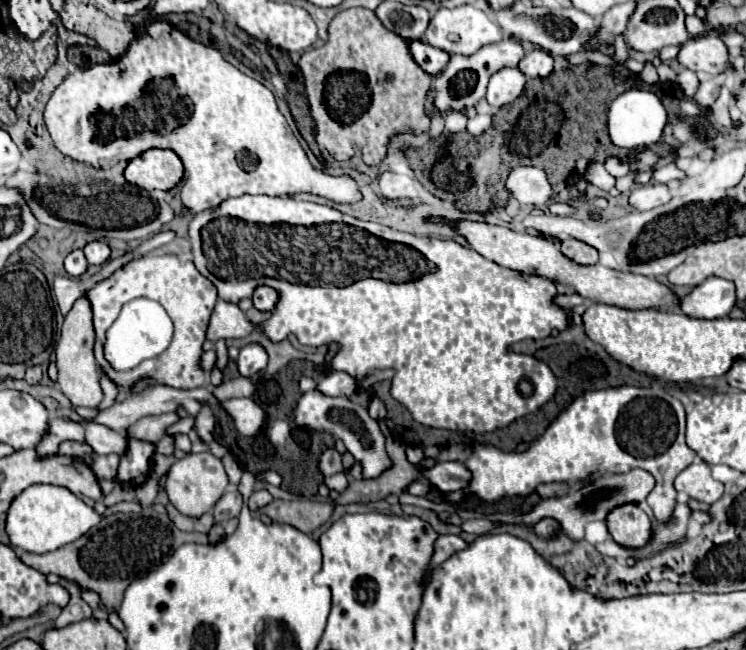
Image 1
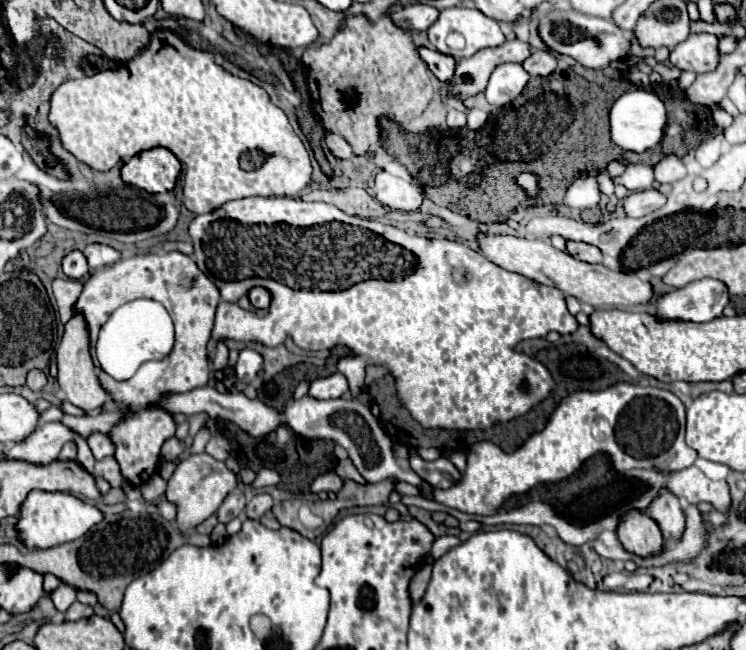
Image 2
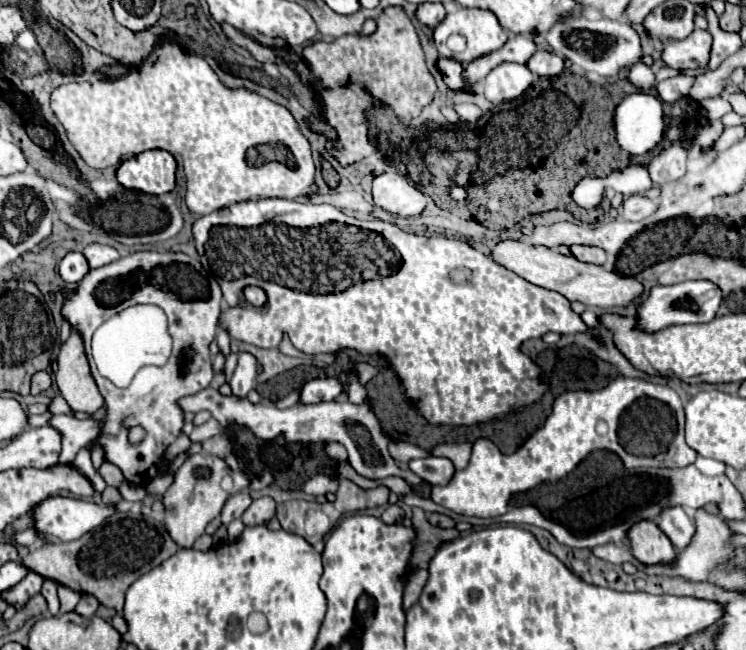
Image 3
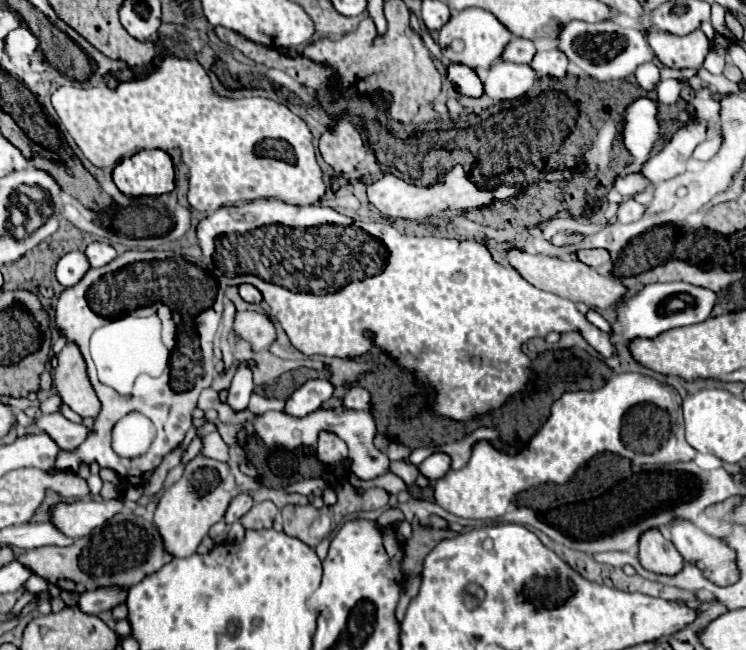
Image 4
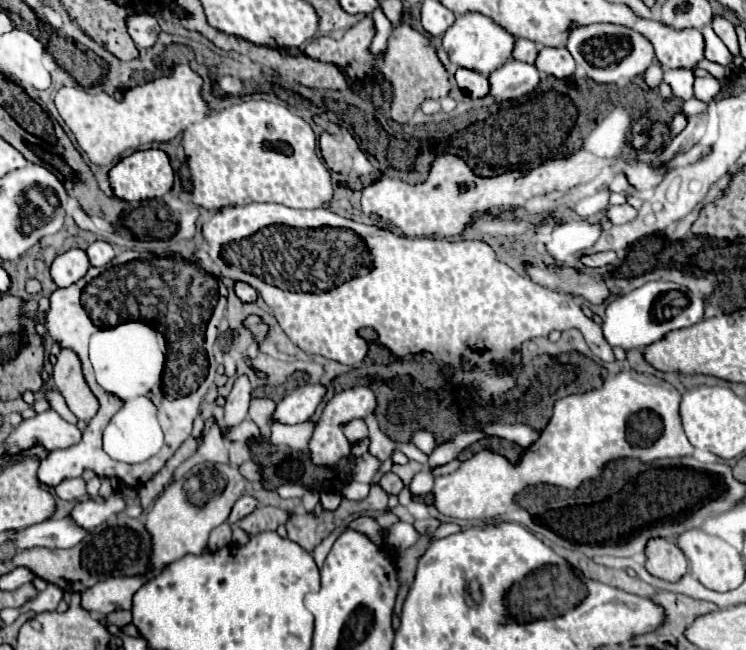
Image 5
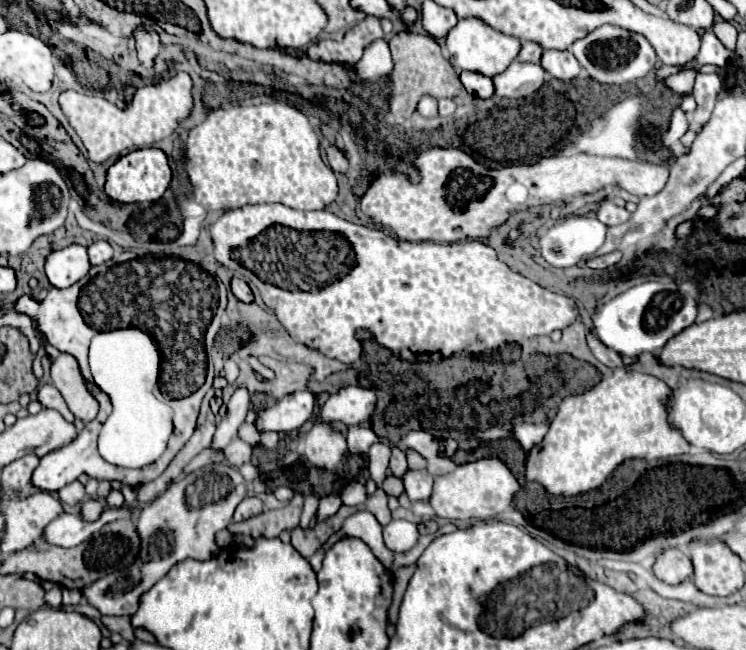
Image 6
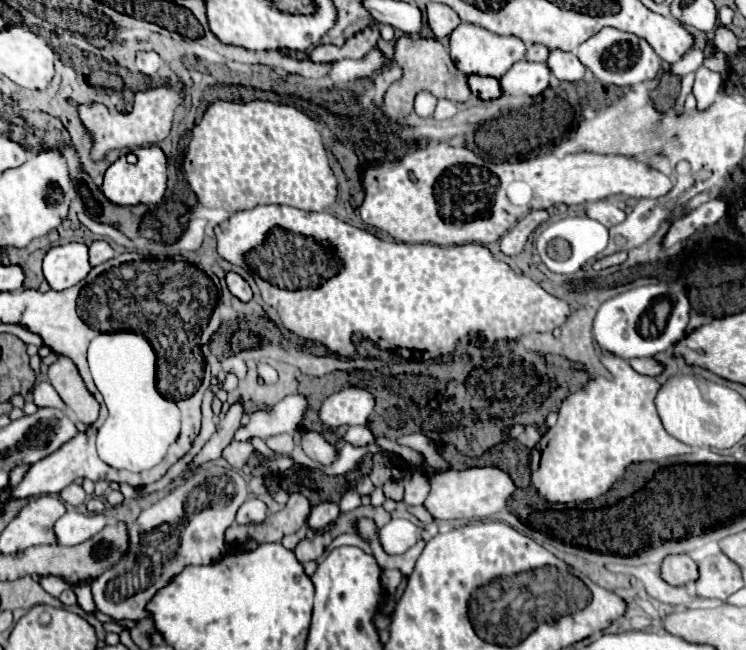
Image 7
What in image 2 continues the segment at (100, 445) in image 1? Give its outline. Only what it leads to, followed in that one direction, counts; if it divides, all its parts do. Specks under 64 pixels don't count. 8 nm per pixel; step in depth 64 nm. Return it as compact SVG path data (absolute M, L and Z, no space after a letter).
M92 434L88 438L88 446L90 446L96 460L102 460L102 458L114 454L114 444L110 444L112 440L108 440L108 438L110 436L106 436L106 434Z

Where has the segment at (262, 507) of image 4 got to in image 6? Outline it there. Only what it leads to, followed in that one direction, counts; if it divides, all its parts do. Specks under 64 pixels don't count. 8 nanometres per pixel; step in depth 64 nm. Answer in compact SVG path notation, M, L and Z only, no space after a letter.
M296 494L284 508L266 510L260 516L248 518L240 524L232 522L228 530L230 534L244 534L252 538L278 538L282 530L294 530L300 524L302 508L304 508L304 496Z

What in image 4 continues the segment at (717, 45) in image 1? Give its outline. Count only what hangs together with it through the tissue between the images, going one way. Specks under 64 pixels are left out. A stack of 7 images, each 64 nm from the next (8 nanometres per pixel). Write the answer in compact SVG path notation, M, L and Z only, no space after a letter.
M650 26L644 34L650 48L660 58L662 66L674 70L700 68L710 50L708 38L704 36L702 30L694 30L692 34L686 36L676 36Z

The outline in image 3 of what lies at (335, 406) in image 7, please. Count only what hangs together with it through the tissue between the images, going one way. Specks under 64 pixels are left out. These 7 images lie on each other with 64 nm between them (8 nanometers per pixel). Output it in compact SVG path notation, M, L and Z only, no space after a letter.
M350 374L349 378L349 392L348 399L351 403L361 405L366 402L365 386L358 382L356 374Z

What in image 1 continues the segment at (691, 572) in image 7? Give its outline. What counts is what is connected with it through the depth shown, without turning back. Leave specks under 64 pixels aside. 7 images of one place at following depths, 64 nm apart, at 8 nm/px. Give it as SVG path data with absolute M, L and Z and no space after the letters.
M626 504L612 510L606 524L614 540L624 548L642 548L652 540L652 518L646 516L636 504Z

